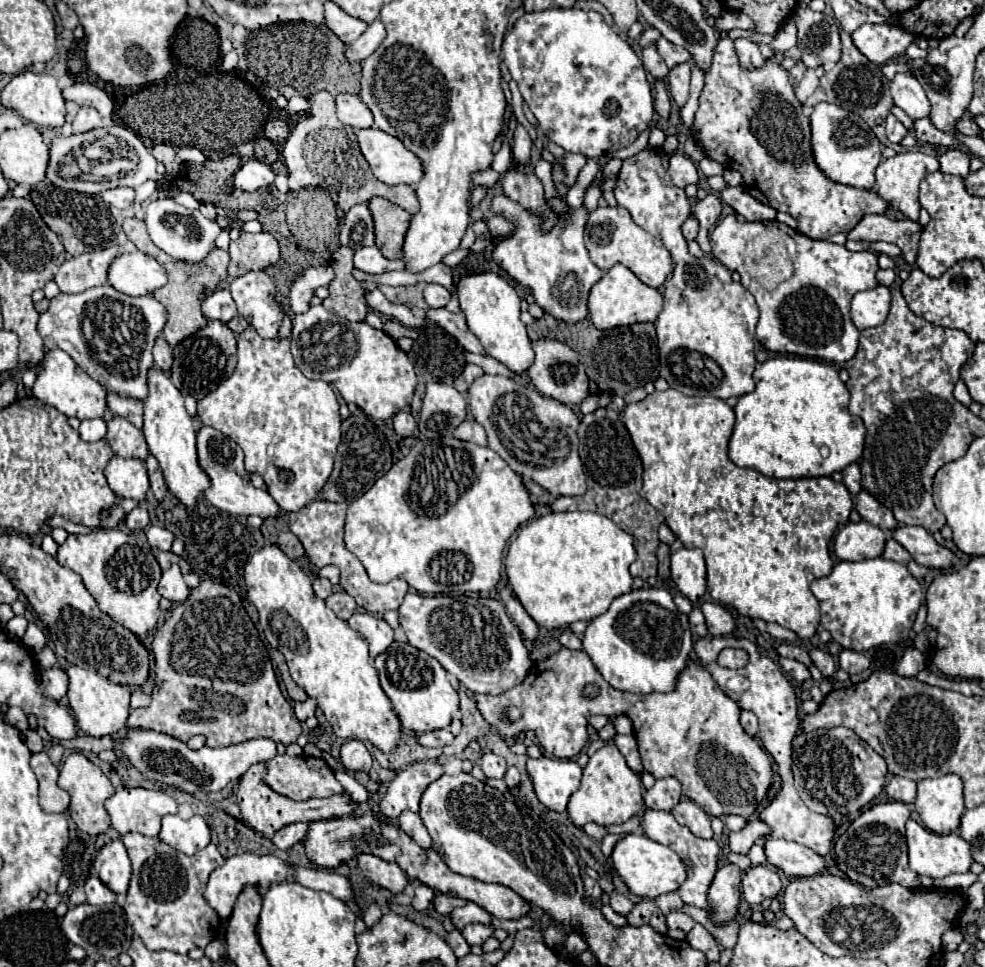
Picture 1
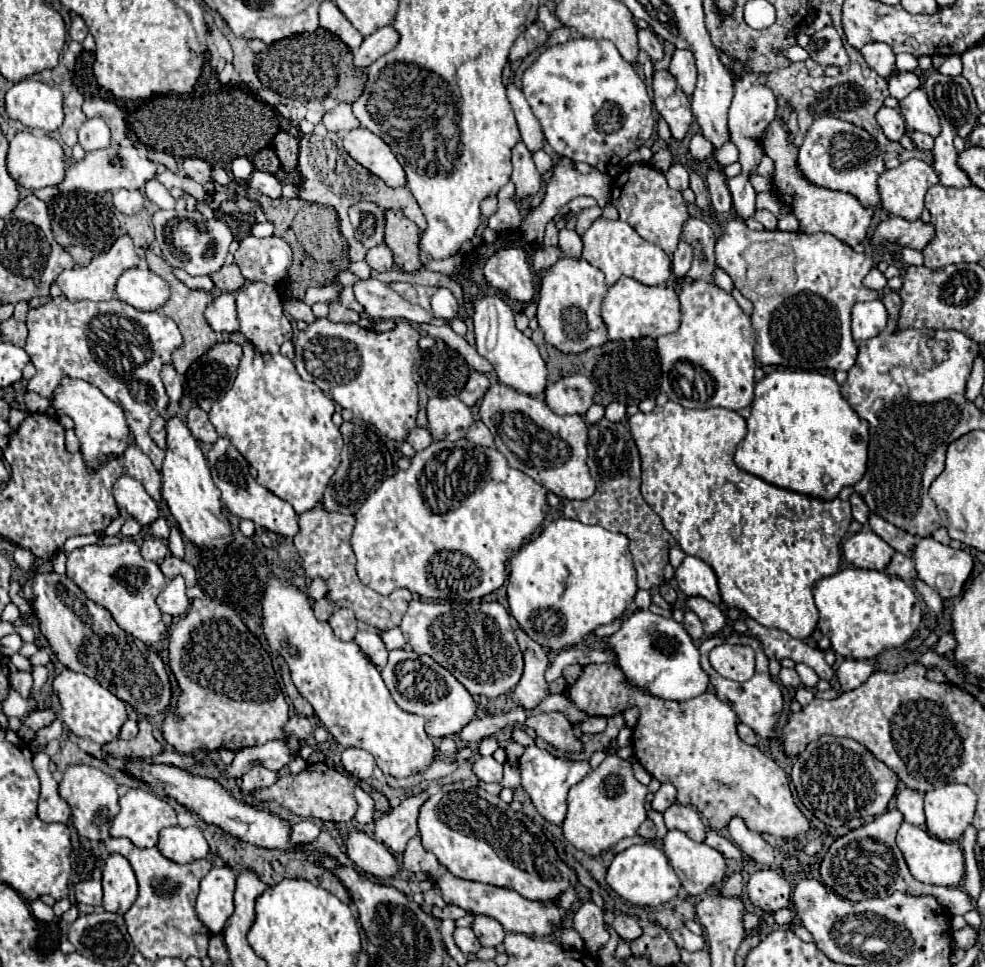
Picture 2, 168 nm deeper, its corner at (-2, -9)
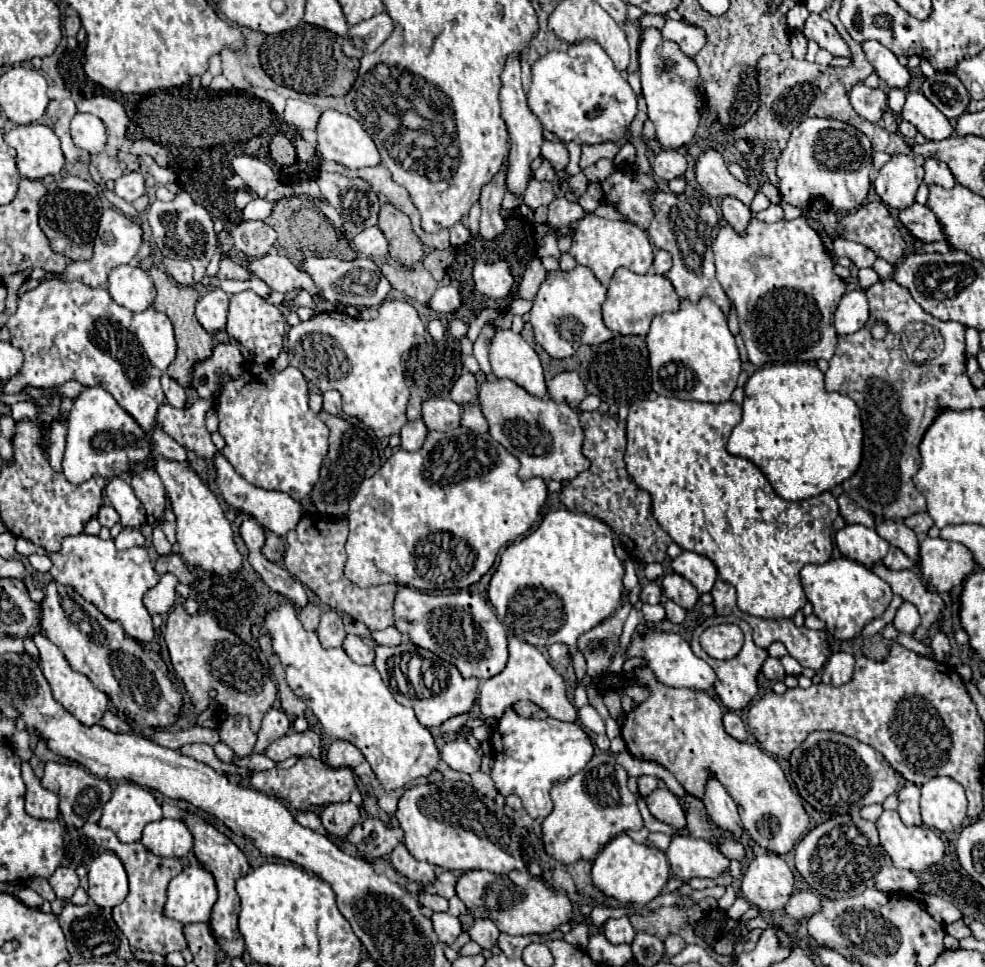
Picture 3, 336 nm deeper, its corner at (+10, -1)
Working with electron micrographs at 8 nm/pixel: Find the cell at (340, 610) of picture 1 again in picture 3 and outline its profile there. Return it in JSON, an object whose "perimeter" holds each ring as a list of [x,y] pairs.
{"perimeter":[[[336,610],[322,612],[322,618],[320,618],[316,634],[318,634],[318,638],[320,638],[324,648],[342,646],[342,640],[346,636],[346,632],[344,632],[344,624],[342,624],[340,614]]]}

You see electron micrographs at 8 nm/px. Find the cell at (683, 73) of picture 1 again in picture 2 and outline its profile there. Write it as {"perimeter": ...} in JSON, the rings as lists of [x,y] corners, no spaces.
{"perimeter":[[[674,50],[672,60],[670,60],[670,68],[668,68],[680,90],[684,90],[688,96],[692,96],[692,90],[696,86],[696,64],[694,64],[694,54],[690,50]]]}

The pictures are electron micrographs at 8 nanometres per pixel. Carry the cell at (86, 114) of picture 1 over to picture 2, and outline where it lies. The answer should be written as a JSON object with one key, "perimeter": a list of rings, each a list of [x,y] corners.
{"perimeter":[[[92,118],[82,124],[78,130],[78,142],[86,152],[108,148],[110,146],[110,128],[102,118]]]}

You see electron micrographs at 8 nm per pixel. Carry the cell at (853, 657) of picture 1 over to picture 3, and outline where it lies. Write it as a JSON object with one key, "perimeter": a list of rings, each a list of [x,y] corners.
{"perimeter":[[[842,650],[834,652],[830,656],[830,660],[826,662],[826,666],[824,666],[822,682],[830,684],[830,686],[846,684],[854,674],[854,664],[856,664],[856,658],[852,654],[842,652]]]}

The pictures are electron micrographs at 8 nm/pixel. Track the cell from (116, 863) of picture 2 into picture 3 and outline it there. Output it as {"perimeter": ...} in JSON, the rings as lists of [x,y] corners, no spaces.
{"perimeter":[[[112,852],[96,856],[88,868],[88,896],[100,908],[118,906],[128,894],[128,878],[120,858]]]}

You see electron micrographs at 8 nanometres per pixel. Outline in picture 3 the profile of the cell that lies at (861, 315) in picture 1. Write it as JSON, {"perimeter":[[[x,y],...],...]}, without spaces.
{"perimeter":[[[864,290],[846,292],[834,314],[834,328],[838,334],[854,334],[868,322],[868,298]]]}

